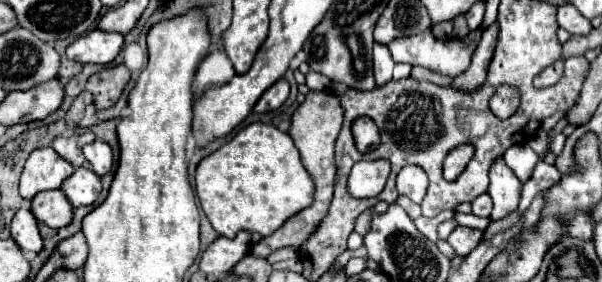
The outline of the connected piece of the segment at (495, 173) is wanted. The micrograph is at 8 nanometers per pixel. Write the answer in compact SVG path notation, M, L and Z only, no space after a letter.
M498 158L498 162L494 162L494 166L490 168L488 194L494 200L494 210L490 218L502 220L508 214L512 214L518 208L520 190L522 190L522 182L518 182L518 178L514 178L510 170L506 170L506 164L502 162L502 158Z

